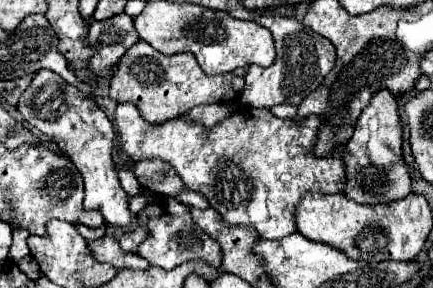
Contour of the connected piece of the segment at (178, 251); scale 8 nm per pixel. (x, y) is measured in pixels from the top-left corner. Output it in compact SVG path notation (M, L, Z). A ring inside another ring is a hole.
M145 193L145 197L149 203L145 209L141 209L137 213L139 225L147 229L147 237L145 237L143 245L139 245L139 249L137 249L137 253L141 257L145 257L151 265L157 265L157 267L167 269L167 271L185 263L185 261L191 261L191 259L205 261L215 269L221 267L221 259L223 259L221 245L191 221L191 209L187 205L183 205L177 199L167 199L167 197L161 199L159 195L153 195L153 193ZM185 231L191 231L193 239L183 241L181 237Z

